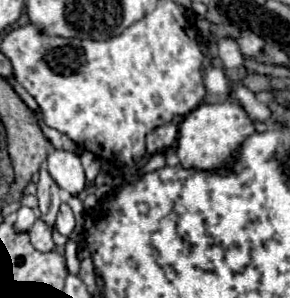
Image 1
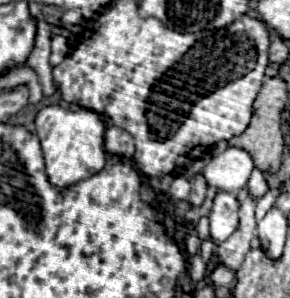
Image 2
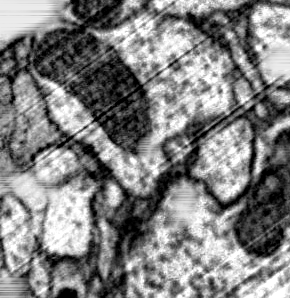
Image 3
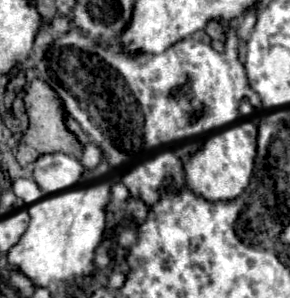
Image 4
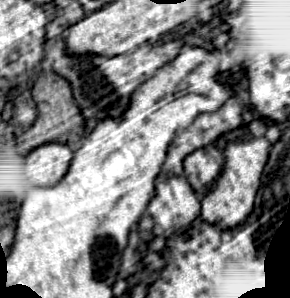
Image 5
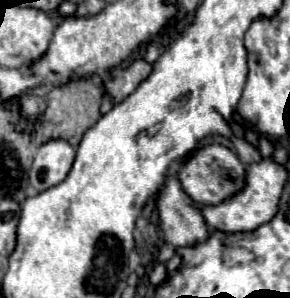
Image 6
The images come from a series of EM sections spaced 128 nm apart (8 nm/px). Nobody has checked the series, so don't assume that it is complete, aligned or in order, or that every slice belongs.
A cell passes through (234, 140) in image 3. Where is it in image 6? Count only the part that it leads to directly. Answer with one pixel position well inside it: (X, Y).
(254, 209)

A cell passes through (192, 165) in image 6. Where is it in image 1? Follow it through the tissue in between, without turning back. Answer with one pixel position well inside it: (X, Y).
(164, 138)

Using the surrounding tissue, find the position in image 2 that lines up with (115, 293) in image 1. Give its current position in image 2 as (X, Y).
(169, 297)

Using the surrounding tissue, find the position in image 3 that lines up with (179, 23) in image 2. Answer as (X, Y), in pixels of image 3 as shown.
(110, 23)

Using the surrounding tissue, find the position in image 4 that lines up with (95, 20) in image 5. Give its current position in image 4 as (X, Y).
(104, 31)

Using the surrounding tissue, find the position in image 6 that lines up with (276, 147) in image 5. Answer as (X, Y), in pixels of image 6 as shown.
(281, 156)

